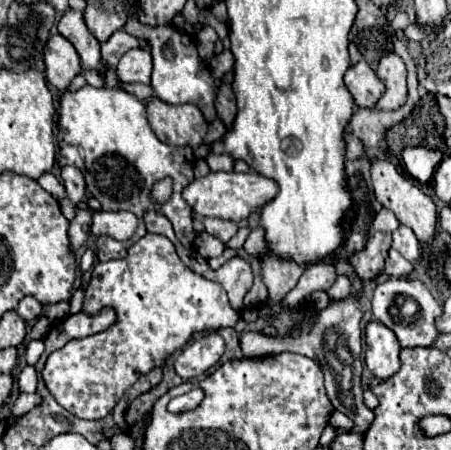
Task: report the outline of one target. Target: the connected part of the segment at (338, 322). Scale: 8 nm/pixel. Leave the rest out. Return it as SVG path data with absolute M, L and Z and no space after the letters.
M346 297L342 301L334 301L328 307L324 307L318 315L318 321L308 333L296 333L296 335L286 335L286 337L266 337L260 333L244 331L240 335L240 347L244 357L264 357L264 355L276 355L282 351L292 351L306 355L314 359L322 371L324 371L324 381L326 381L326 391L332 401L332 405L340 411L346 413L354 423L356 433L366 433L370 425L374 423L374 413L364 405L362 399L362 387L360 387L360 375L362 375L362 331L360 331L360 303L356 297Z

